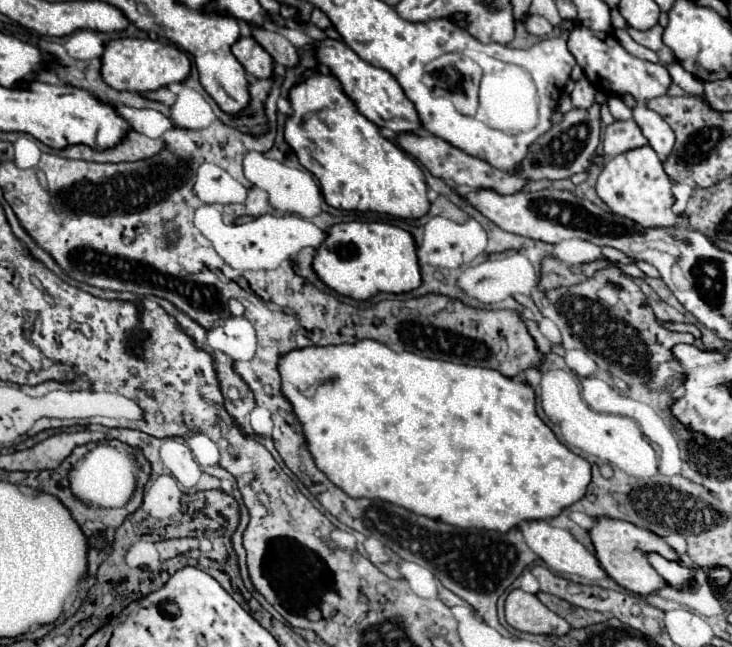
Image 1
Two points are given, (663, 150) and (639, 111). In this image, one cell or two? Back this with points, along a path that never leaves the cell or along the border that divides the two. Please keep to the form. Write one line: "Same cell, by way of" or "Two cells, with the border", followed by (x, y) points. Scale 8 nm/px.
Same cell, by way of (658, 144), (658, 129)

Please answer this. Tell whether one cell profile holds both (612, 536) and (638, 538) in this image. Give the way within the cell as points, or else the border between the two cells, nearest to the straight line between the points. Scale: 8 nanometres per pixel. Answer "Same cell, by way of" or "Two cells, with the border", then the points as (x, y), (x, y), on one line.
Same cell, by way of (625, 538)

